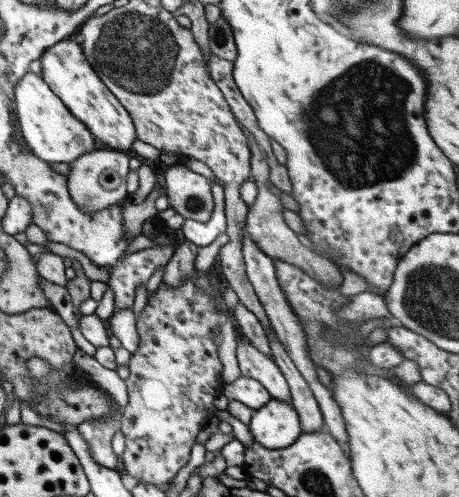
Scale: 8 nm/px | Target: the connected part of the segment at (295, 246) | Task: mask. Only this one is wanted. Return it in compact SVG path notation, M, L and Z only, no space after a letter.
M234 118L237 125L241 128L241 132L246 138L246 143L249 147L249 171L254 177L253 183L256 185L256 198L252 205L247 208L247 216L245 217L245 230L250 235L250 238L256 243L259 251L262 251L271 260L280 259L287 263L292 263L296 268L303 270L312 278L315 278L322 286L327 289L336 289L342 282L342 275L340 275L339 268L326 257L321 257L318 253L314 253L307 247L303 247L298 239L296 239L295 232L292 232L284 222L282 211L285 209L280 204L280 199L268 188L268 164L264 158L264 153L258 148L258 144L254 142L254 138L250 136L250 132L246 130L238 119Z

